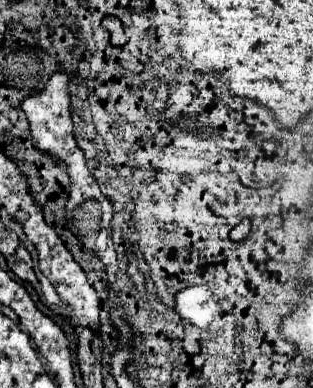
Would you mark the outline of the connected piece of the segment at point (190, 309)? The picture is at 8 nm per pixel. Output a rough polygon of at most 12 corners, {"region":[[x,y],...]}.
{"region":[[210,287],[176,295],[182,319],[206,331],[222,307]]}

